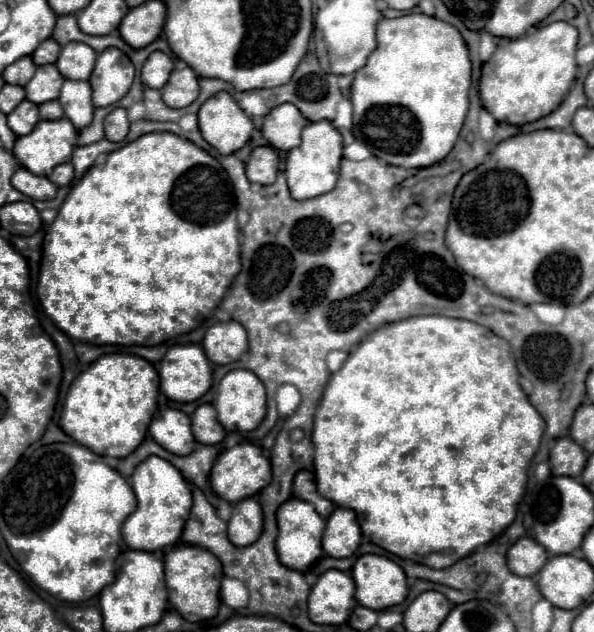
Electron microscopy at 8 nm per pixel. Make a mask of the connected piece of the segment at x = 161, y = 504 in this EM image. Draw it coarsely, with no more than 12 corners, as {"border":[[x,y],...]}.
{"border":[[149,456],[123,522],[129,548],[177,544],[193,502],[171,462]]}

